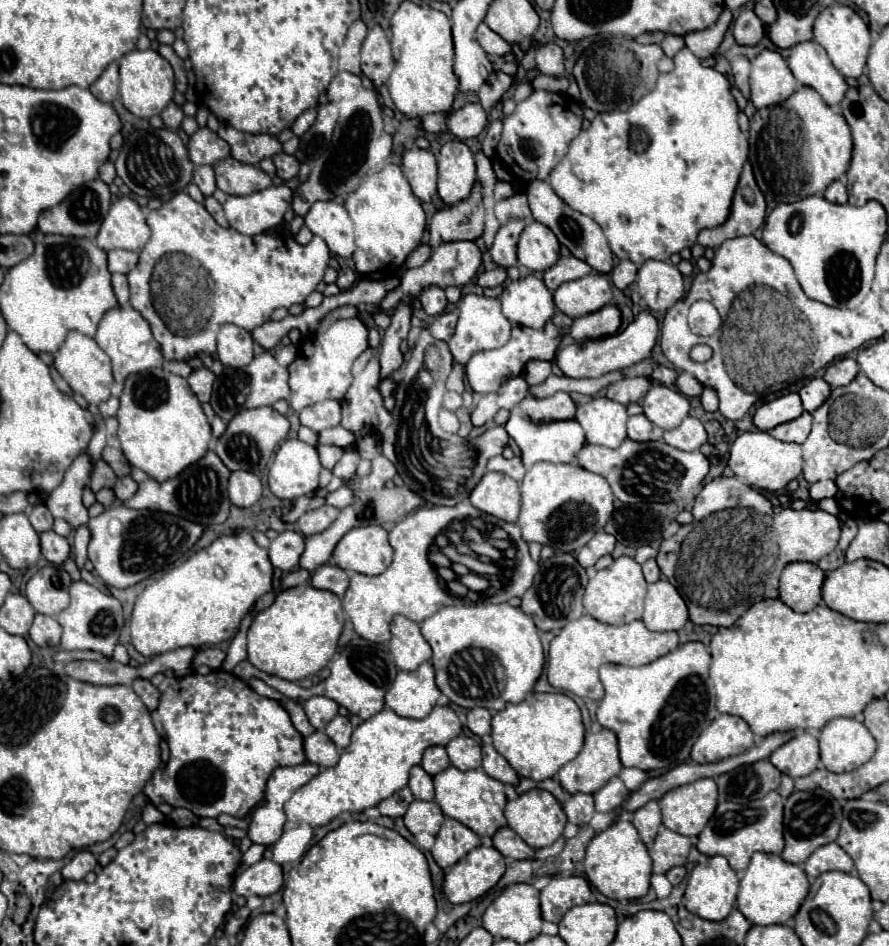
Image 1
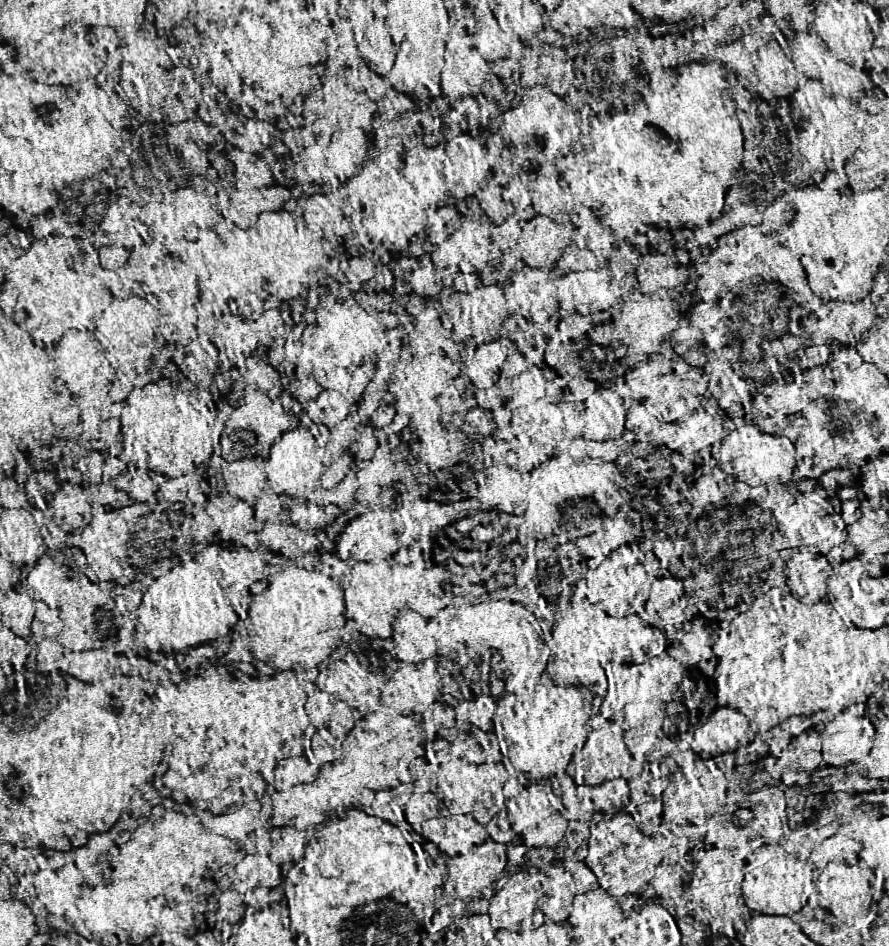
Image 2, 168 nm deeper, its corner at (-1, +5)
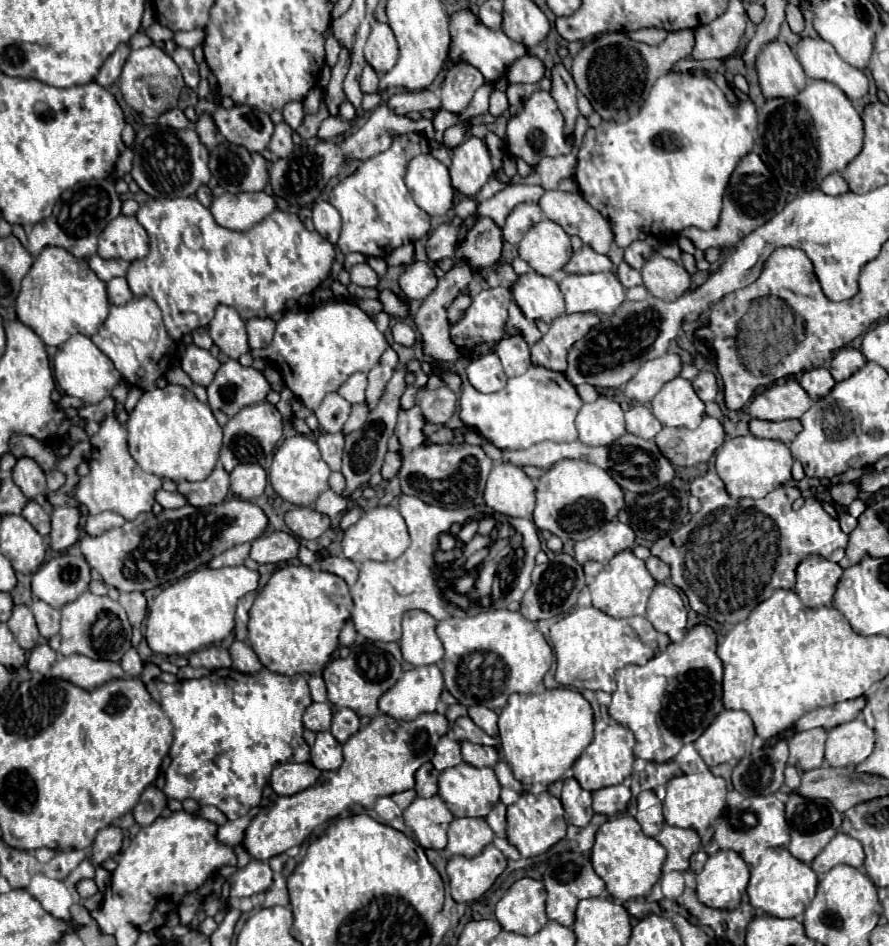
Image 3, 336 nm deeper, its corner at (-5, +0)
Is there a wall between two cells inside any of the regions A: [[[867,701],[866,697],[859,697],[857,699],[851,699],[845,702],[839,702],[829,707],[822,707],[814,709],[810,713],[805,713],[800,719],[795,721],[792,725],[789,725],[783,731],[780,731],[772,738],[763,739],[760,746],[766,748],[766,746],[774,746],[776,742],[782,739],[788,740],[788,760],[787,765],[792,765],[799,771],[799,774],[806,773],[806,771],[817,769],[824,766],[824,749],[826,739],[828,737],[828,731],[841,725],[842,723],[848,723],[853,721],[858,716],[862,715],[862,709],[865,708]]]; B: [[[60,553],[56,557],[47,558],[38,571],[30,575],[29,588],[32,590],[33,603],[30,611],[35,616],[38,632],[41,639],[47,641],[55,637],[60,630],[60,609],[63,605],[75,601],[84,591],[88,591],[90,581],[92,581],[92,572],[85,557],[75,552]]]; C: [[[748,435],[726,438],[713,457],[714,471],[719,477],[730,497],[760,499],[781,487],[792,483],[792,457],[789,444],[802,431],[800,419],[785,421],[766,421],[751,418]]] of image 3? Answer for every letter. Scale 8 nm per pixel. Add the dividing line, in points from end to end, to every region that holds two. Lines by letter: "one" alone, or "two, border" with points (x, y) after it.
A: two, border (827, 732), (821, 726), (816, 726), (796, 732), (788, 740)
B: two, border (33, 599), (35, 597), (43, 600), (59, 610)
C: two, border (750, 433), (759, 437), (778, 439), (788, 445)

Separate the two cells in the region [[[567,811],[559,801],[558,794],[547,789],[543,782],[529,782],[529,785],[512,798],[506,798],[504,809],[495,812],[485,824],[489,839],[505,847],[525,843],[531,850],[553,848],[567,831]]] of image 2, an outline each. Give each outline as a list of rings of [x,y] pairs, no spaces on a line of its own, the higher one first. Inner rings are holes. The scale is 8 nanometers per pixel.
[[[529,782],[516,796],[506,798],[504,809],[513,831],[521,837],[522,843],[530,846],[533,851],[555,847],[567,831],[567,811],[559,801],[558,794],[547,789],[543,782]]]
[[[505,809],[495,812],[488,821],[488,824],[484,826],[487,829],[487,833],[489,833],[489,839],[503,844],[505,847],[522,843],[521,837],[513,831],[513,827],[511,827],[509,819],[507,819]]]

